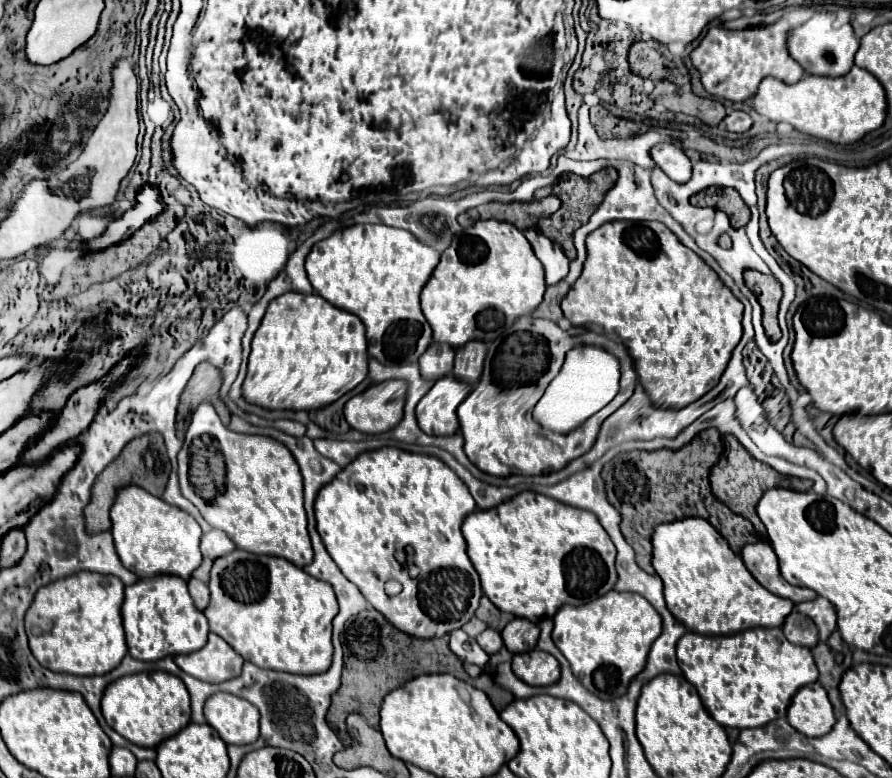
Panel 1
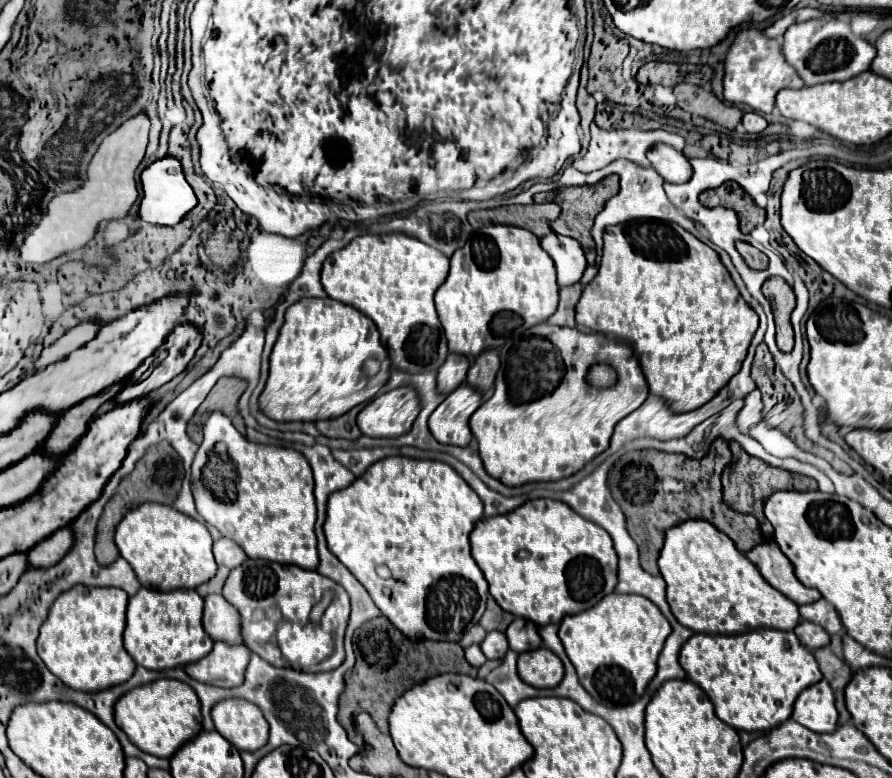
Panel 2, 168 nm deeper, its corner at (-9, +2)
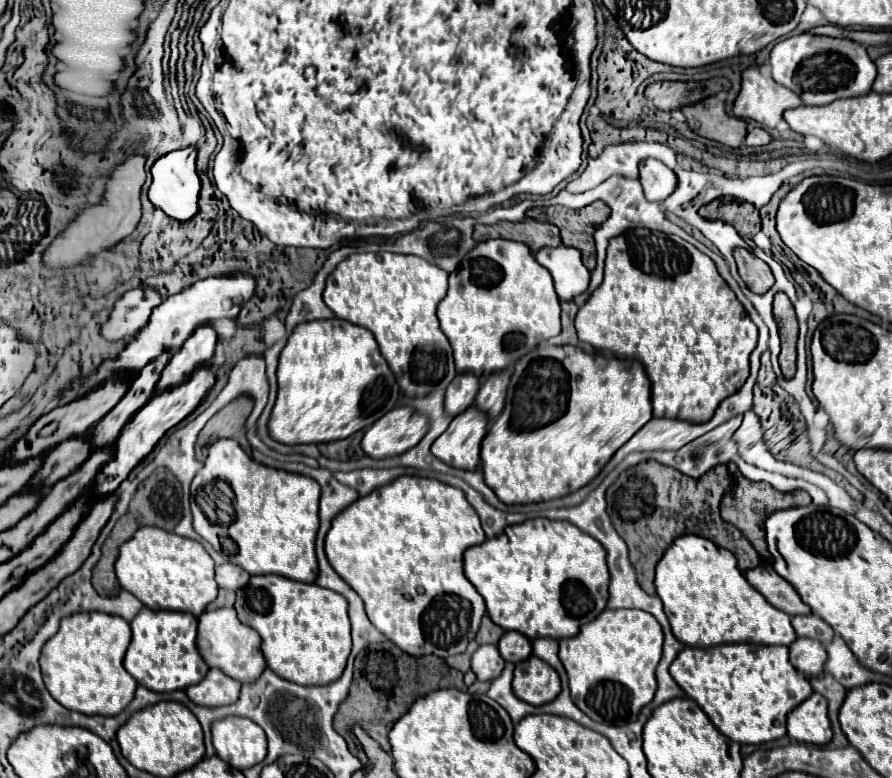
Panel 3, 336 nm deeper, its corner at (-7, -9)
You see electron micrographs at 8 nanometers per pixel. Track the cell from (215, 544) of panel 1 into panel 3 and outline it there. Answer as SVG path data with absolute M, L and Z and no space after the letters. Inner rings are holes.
M222 563L222 565L216 567L216 583L218 583L218 587L236 591L236 589L244 587L248 583L248 579L250 579L250 575L242 567L238 567L234 563Z

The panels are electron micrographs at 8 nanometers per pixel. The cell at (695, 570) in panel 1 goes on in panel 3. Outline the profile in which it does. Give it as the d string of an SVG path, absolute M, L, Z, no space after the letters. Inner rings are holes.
M698 535L678 537L670 549L662 555L656 565L656 591L664 603L664 613L670 619L672 633L690 647L714 647L722 643L754 643L754 645L790 645L796 639L796 633L790 625L790 615L770 607L736 567L736 557L702 539Z

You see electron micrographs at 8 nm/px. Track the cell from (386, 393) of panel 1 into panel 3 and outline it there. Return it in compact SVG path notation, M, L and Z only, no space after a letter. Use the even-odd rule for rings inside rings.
M394 407L394 411L388 411L386 415L382 415L382 419L378 419L378 423L372 423L362 437L362 449L366 455L374 457L374 459L384 459L384 457L394 457L400 455L408 449L412 449L428 431L428 419L424 415L420 415L418 411L414 411L412 407Z

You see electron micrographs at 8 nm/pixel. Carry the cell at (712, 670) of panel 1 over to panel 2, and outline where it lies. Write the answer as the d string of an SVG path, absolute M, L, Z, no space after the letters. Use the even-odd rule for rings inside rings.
M752 630L738 636L720 636L720 634L692 634L690 640L684 642L680 656L680 666L688 674L688 680L698 684L714 704L716 716L736 730L756 732L756 730L772 730L792 714L792 704L800 690L822 680L820 668L814 660L814 654L804 648L794 632L782 630Z

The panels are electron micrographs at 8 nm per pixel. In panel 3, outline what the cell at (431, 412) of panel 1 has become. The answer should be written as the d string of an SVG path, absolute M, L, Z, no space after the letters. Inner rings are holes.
M470 405L462 415L456 415L450 421L450 427L434 441L432 453L458 469L476 469L480 461L480 441L486 435L488 419Z

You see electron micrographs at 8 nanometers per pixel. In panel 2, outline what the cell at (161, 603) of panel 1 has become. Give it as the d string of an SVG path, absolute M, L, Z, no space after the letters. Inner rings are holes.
M140 588L128 604L128 624L124 648L138 666L148 670L166 670L192 664L212 650L214 642L202 628L202 598L196 590L158 592Z

